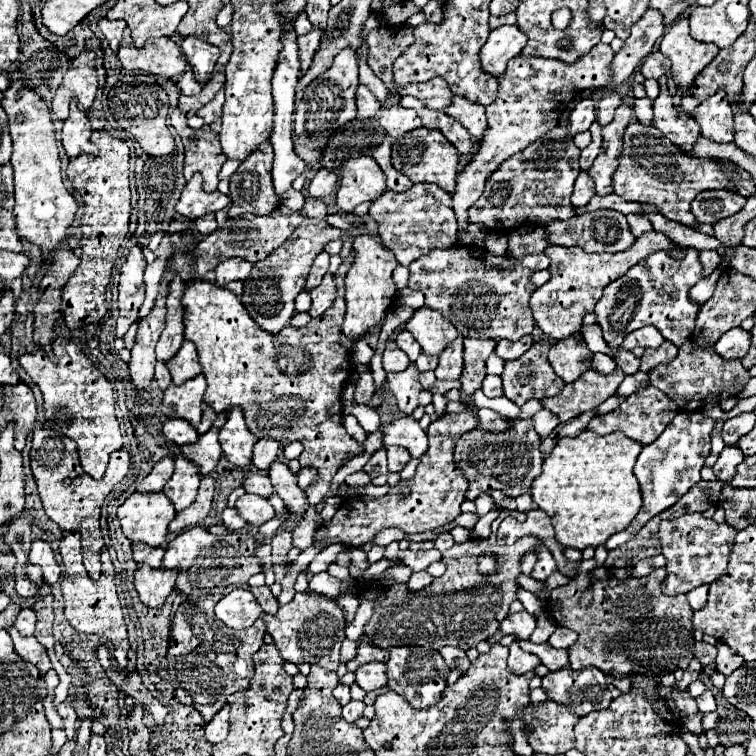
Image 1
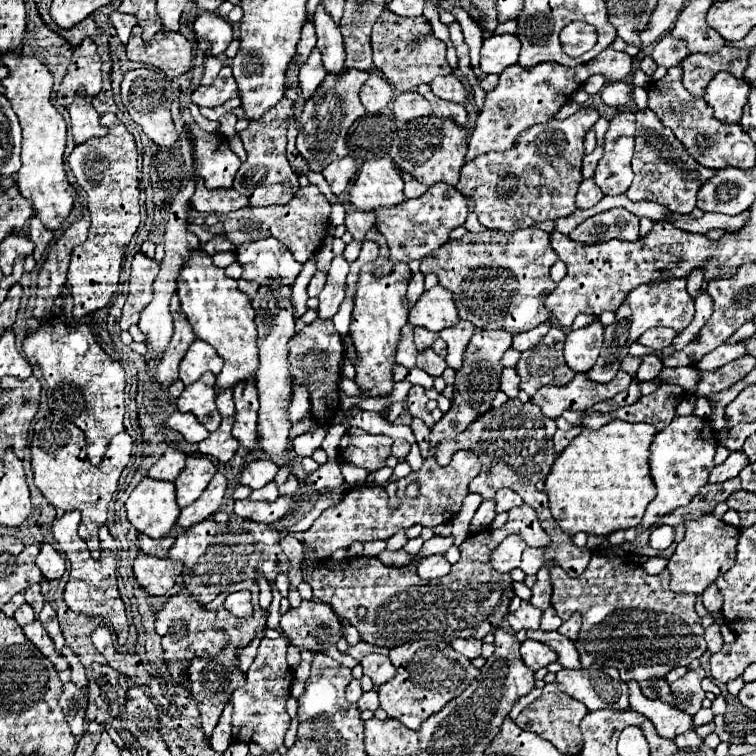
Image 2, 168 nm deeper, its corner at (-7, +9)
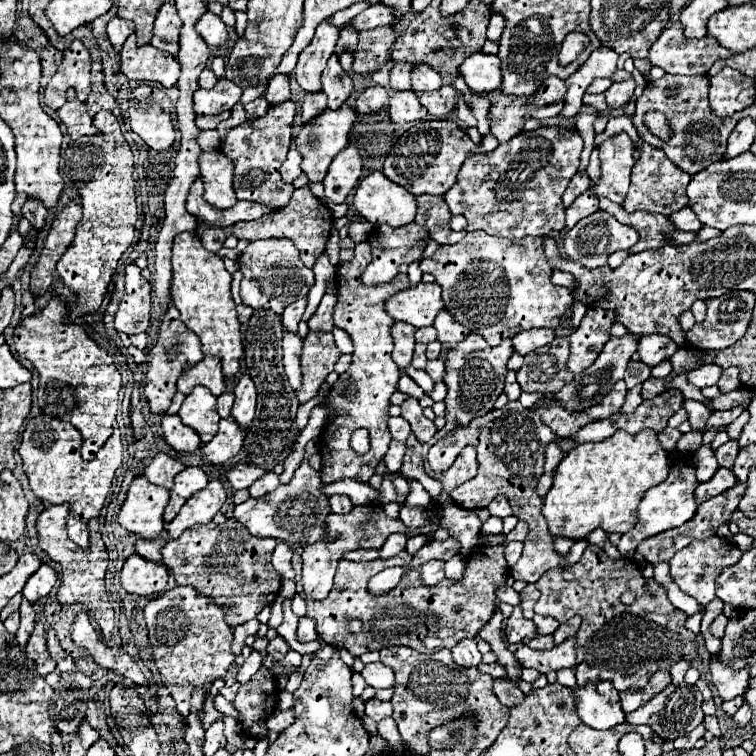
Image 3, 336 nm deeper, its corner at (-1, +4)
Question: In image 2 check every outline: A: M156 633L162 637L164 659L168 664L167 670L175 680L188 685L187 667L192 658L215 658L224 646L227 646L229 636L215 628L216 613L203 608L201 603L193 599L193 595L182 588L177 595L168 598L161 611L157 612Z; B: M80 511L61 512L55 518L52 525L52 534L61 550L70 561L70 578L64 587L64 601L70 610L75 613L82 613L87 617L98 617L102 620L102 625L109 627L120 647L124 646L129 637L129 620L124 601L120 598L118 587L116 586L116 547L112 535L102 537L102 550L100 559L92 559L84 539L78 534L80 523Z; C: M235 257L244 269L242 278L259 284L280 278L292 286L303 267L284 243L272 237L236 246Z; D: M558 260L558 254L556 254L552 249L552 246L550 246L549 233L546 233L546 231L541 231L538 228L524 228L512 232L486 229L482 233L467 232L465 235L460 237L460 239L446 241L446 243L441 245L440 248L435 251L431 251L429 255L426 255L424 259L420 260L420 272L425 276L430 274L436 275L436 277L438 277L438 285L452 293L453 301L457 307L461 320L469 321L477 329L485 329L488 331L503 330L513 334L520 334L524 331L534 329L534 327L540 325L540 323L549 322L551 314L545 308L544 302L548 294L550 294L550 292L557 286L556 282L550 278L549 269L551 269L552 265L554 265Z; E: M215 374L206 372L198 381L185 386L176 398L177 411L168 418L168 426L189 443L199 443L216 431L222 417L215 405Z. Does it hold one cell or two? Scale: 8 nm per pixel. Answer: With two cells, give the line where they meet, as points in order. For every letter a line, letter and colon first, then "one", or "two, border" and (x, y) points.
A: one
B: one
C: one
D: one
E: two, border (177, 410), (191, 412), (209, 432)

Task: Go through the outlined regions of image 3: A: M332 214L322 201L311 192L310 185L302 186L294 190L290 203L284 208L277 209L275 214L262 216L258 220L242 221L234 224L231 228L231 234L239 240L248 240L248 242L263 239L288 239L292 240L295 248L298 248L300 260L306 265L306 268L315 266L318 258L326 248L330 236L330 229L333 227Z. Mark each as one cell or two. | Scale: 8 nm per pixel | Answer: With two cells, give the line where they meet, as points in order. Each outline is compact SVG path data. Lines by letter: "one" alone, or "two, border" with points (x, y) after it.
A: one

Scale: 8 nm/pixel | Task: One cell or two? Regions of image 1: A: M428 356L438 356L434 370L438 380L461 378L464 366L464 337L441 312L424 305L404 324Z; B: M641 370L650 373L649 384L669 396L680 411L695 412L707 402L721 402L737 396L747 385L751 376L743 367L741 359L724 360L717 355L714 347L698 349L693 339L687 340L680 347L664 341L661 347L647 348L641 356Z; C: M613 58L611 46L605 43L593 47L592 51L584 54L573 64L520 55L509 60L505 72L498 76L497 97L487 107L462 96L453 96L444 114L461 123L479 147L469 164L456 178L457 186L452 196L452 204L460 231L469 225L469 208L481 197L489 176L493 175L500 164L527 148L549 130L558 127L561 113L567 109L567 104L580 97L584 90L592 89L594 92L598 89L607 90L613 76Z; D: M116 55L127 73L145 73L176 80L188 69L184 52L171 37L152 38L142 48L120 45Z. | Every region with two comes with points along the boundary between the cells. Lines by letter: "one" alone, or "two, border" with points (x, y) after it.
A: two, border (460, 335), (448, 343), (438, 354), (438, 357)
B: two, border (678, 347), (676, 356), (673, 359), (667, 363), (660, 363), (650, 373)
C: two, border (486, 107), (484, 109), (486, 120), (484, 132), (477, 142)
D: one

